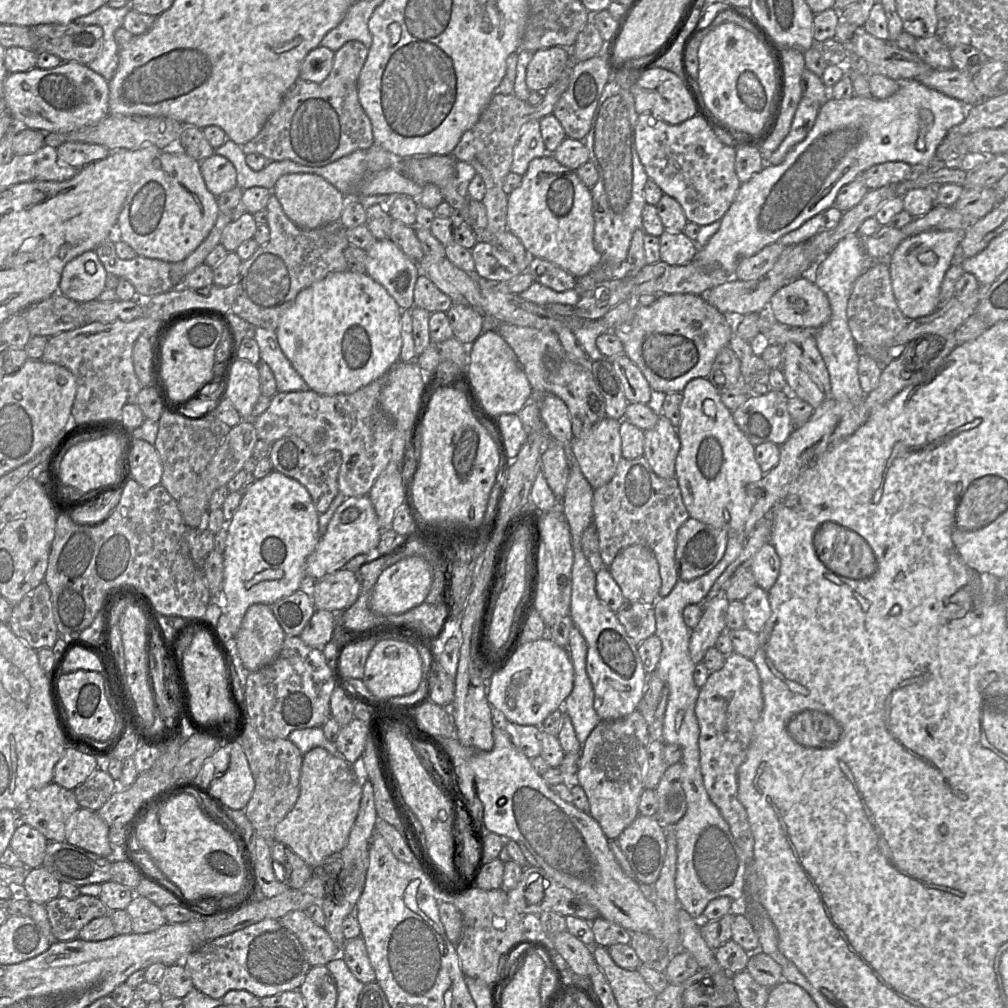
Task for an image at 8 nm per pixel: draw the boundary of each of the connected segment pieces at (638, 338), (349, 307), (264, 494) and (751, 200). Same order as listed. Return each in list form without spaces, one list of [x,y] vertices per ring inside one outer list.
[[[691,293],[658,294],[653,304],[636,306],[629,331],[612,332],[623,343],[624,354],[638,366],[652,391],[659,398],[669,393],[682,393],[686,384],[694,378],[707,378],[718,353],[729,345],[735,333],[735,321],[711,305],[704,296]]]
[[[331,272],[298,293],[275,332],[283,353],[311,390],[322,395],[351,394],[400,361],[401,312],[395,299],[367,273]]]
[[[276,470],[256,480],[242,497],[235,515],[227,522],[223,553],[223,593],[234,636],[251,605],[272,605],[313,582],[306,576],[306,559],[320,540],[319,515],[308,490]]]
[[[916,79],[897,82],[898,91],[884,100],[858,96],[849,99],[829,97],[821,105],[806,138],[787,153],[782,163],[771,165],[765,162],[760,172],[741,183],[734,201],[720,220],[720,228],[705,246],[698,247],[692,261],[698,264],[718,264],[728,277],[733,277],[743,258],[755,255],[810,218],[833,207],[839,190],[872,166],[898,161],[905,162],[914,169],[928,169],[934,165],[939,145],[953,127],[965,120],[969,107]]]

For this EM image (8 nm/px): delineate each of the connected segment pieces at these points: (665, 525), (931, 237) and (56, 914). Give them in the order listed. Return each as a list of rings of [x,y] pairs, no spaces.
[[[643,455],[635,459],[622,458],[613,478],[594,489],[593,523],[597,528],[603,563],[609,567],[618,552],[630,545],[640,544],[650,548],[659,564],[662,580],[660,598],[667,596],[679,580],[675,558],[676,536],[689,517],[677,478],[664,479],[656,475]]]
[[[955,230],[922,232],[903,240],[886,261],[894,297],[907,319],[927,316],[940,305],[940,287],[947,270],[956,261],[962,235]]]
[[[79,895],[75,899],[57,897],[45,905],[45,911],[56,941],[70,941],[94,918],[110,914],[99,897]]]

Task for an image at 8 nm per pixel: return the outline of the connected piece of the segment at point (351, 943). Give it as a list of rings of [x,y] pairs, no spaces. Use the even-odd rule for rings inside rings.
[[[361,936],[346,941],[341,948],[340,956],[360,982],[368,984],[376,981],[375,971],[370,964],[366,945]]]

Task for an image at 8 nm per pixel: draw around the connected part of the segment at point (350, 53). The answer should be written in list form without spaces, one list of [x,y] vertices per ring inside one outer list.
[[[349,41],[335,53],[332,70],[324,81],[315,83],[298,78],[259,134],[242,146],[243,152],[259,153],[269,161],[291,160],[305,166],[322,167],[356,150],[366,151],[374,143],[374,138],[370,119],[359,101],[358,79],[368,52],[362,42]]]

